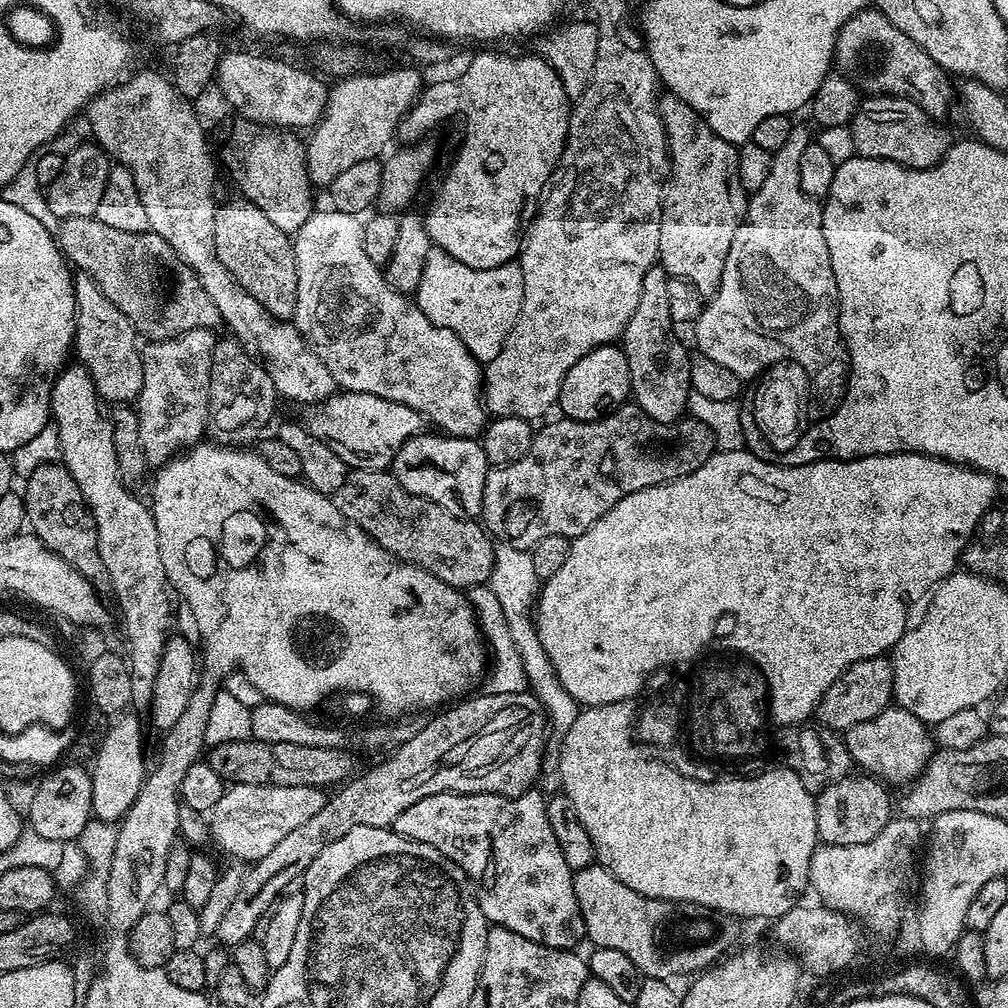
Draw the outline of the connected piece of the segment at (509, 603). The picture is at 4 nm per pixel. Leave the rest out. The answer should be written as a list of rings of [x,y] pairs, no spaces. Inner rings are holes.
[[[500,544],[494,554],[494,566],[488,579],[487,586],[498,598],[502,606],[503,616],[506,618],[510,635],[517,646],[518,655],[522,658],[523,669],[528,679],[528,689],[538,702],[544,707],[547,727],[556,735],[556,738],[563,738],[566,730],[574,726],[574,718],[582,710],[582,706],[570,694],[566,694],[566,686],[558,678],[554,670],[554,662],[550,662],[550,654],[538,642],[538,630],[536,629],[536,618],[534,605],[537,596],[540,594],[541,581],[538,574],[534,574],[534,558],[531,551],[526,548],[515,548],[509,544]]]

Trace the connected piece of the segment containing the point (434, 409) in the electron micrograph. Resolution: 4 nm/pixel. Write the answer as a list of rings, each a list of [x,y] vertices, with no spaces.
[[[313,211],[312,217],[294,233],[294,258],[298,270],[298,302],[296,303],[296,315],[294,323],[296,329],[304,336],[304,341],[312,347],[314,354],[322,358],[326,370],[335,378],[337,385],[346,392],[361,392],[362,394],[374,394],[378,398],[386,398],[390,402],[398,402],[402,406],[410,406],[419,416],[424,417],[429,425],[437,424],[441,433],[449,436],[466,436],[476,438],[483,433],[486,427],[486,409],[482,403],[482,364],[470,354],[470,350],[450,330],[430,322],[426,314],[409,297],[395,292],[386,282],[381,265],[370,262],[366,250],[362,250],[362,230],[364,225],[359,215],[351,212],[329,212]]]

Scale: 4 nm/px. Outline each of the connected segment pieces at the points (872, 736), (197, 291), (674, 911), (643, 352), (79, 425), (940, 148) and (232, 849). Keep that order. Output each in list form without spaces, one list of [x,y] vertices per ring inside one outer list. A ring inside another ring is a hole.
[[[889,706],[867,722],[858,722],[843,733],[842,739],[852,755],[853,765],[860,767],[861,764],[864,767],[861,769],[867,775],[875,776],[889,785],[904,786],[915,780],[934,755],[934,736],[929,725],[899,706]]]
[[[95,216],[66,218],[60,221],[58,243],[69,265],[77,269],[80,267],[79,271],[83,275],[94,278],[102,294],[106,294],[106,298],[110,298],[110,302],[114,302],[114,306],[118,306],[118,310],[122,310],[122,314],[130,318],[141,337],[148,336],[144,338],[149,341],[169,340],[186,334],[186,330],[216,330],[221,327],[218,306],[214,306],[210,294],[202,290],[202,282],[198,282],[194,270],[190,270],[190,266],[185,264],[173,263],[172,289],[168,292],[168,301],[160,304],[160,296],[156,293],[156,283],[160,276],[156,273],[156,267],[160,260],[171,261],[174,253],[172,247],[157,232],[114,230],[114,226],[106,226]]]
[[[601,864],[572,873],[572,881],[585,937],[597,948],[622,950],[638,966],[641,977],[649,980],[672,982],[675,976],[699,974],[713,967],[740,936],[737,917],[697,904],[646,898],[638,890],[630,890],[626,882],[618,882]]]
[[[659,262],[646,270],[646,278],[642,278],[642,294],[638,294],[638,306],[634,306],[634,314],[630,314],[630,322],[626,322],[624,327],[622,347],[626,354],[626,366],[630,366],[631,399],[646,416],[672,424],[688,411],[693,357],[672,333],[674,325],[666,290],[669,279],[668,272]]]
[[[69,363],[53,380],[50,416],[58,430],[60,460],[74,482],[78,482],[78,490],[82,490],[82,498],[92,512],[98,534],[98,554],[102,554],[107,583],[112,584],[120,603],[124,636],[128,639],[126,659],[132,669],[131,707],[147,709],[152,703],[158,666],[170,635],[168,627],[172,624],[173,597],[162,566],[162,550],[158,550],[158,526],[151,507],[145,501],[143,504],[118,474],[112,421],[105,401],[100,399],[83,364]]]
[[[872,94],[861,99],[850,127],[859,155],[875,160],[893,160],[907,168],[933,168],[954,143],[954,136],[940,124],[943,123],[937,117],[926,114],[922,106],[904,96]]]
[[[233,783],[222,794],[222,802],[210,814],[210,836],[224,852],[240,860],[261,860],[290,830],[302,826],[306,818],[314,818],[322,810],[326,796],[321,789],[306,786],[250,786]]]

